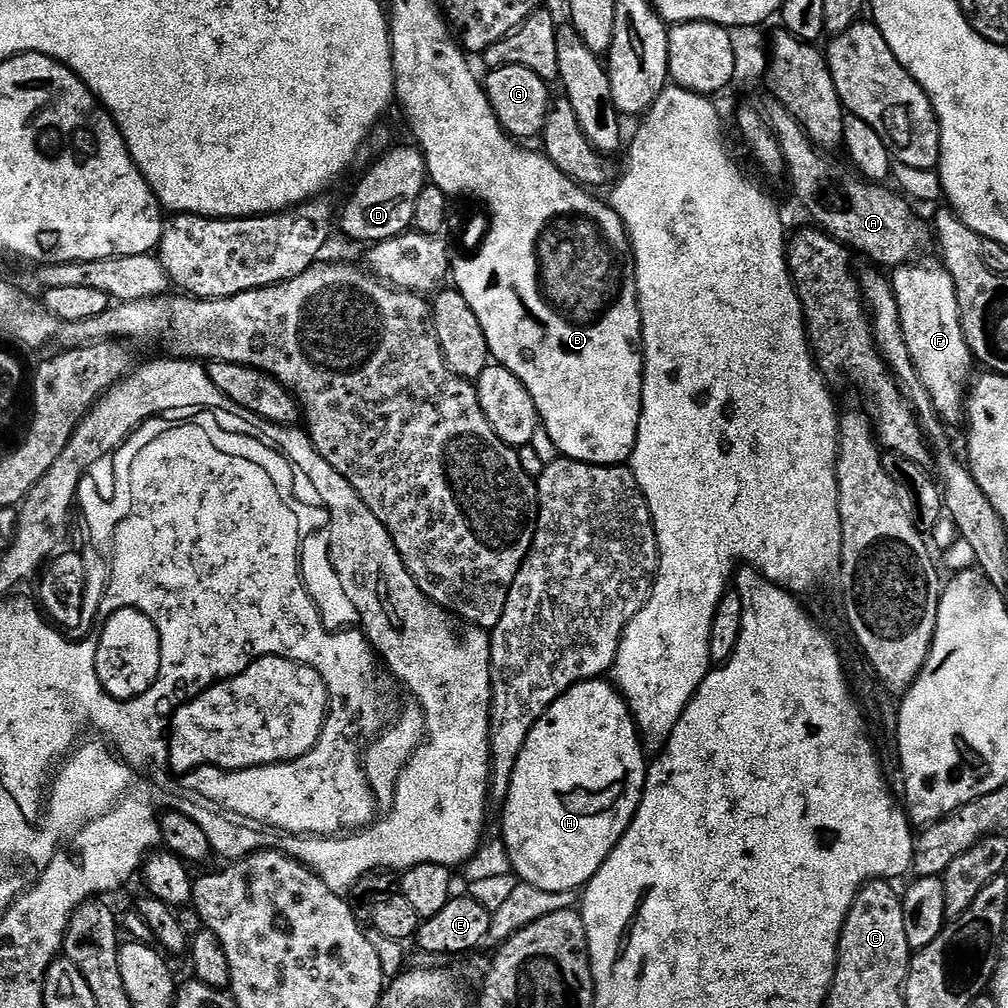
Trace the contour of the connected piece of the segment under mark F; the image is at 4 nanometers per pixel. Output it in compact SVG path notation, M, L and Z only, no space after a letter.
M909 262L895 269L890 276L892 289L898 298L898 314L902 318L906 350L910 350L918 378L922 378L922 386L926 386L940 419L945 425L953 426L959 420L961 423L966 416L974 357L962 330L954 278L942 266L931 268L928 264L920 263Z

